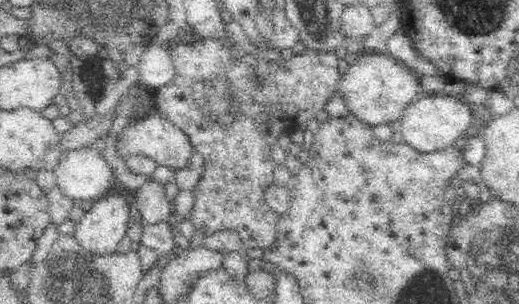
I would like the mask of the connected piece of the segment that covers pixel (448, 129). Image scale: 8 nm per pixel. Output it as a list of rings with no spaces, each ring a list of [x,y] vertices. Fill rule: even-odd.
[[[430,93],[428,97],[411,100],[397,121],[398,130],[403,134],[405,143],[421,152],[449,147],[464,137],[466,130],[480,121],[476,113],[472,113],[470,104],[464,99],[442,93]]]

